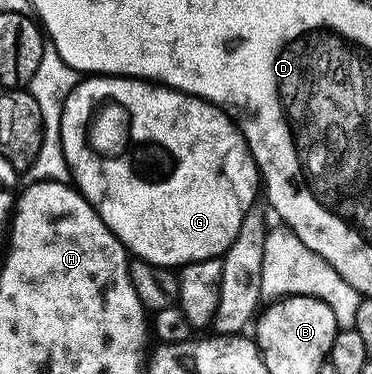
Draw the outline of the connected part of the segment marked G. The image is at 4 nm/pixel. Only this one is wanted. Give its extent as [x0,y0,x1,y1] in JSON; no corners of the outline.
[61,74,259,266]

